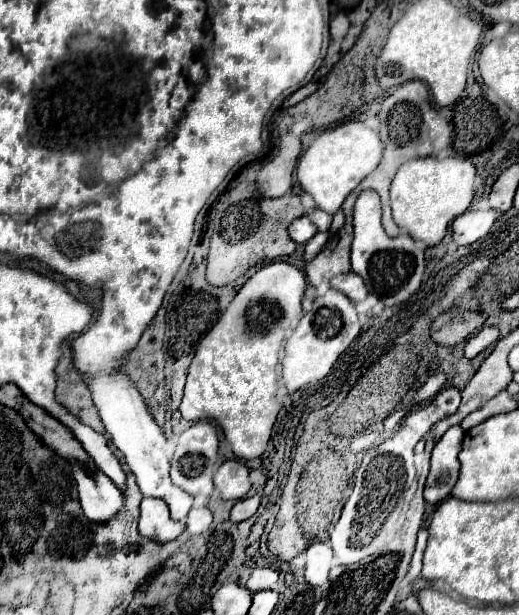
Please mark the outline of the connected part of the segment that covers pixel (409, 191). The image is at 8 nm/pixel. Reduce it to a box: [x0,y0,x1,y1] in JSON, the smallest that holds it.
[391,158,475,246]

